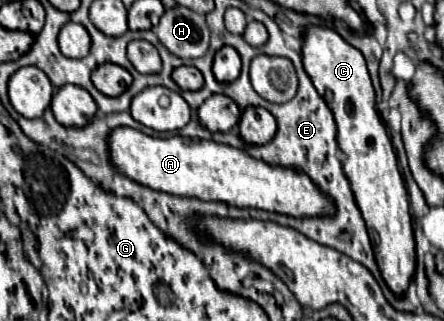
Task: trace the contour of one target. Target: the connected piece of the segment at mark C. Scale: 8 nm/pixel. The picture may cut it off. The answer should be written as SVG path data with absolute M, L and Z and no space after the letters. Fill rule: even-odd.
M311 26L303 38L303 66L319 96L327 102L337 124L337 144L345 154L343 172L363 214L383 280L395 294L403 294L415 274L415 240L409 194L399 170L391 136L379 116L375 88L363 54L329 28Z

